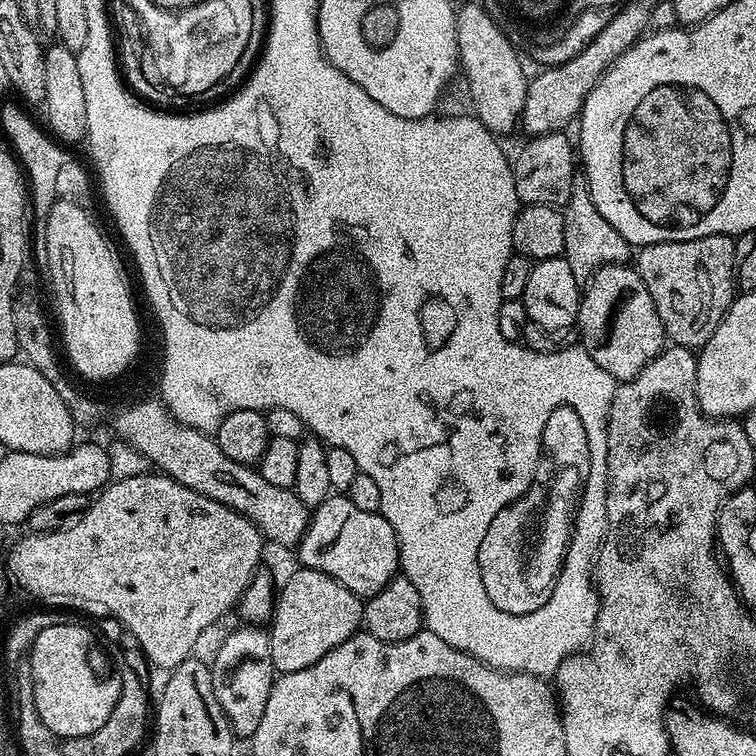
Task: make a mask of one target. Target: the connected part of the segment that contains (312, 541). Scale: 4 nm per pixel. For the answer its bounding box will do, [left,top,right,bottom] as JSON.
[298,494,400,598]

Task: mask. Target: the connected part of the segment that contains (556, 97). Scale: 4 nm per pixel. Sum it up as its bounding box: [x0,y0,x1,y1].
[519,12,649,137]

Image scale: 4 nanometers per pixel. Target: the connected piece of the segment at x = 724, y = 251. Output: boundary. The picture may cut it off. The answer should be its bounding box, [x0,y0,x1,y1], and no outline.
[634,236,734,350]

